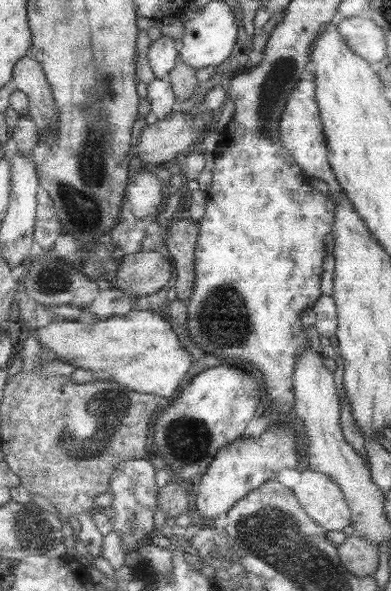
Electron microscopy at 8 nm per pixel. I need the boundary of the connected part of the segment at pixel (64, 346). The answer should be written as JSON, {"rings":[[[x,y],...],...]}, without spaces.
{"rings":[[[132,310],[125,315],[100,318],[97,323],[83,323],[59,319],[47,327],[36,330],[42,348],[58,355],[59,360],[72,363],[77,368],[90,368],[98,381],[116,381],[126,388],[163,397],[179,397],[183,377],[193,369],[193,355],[183,347],[181,337],[173,329],[173,323],[163,313]]]}

